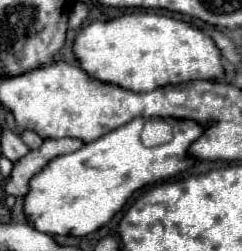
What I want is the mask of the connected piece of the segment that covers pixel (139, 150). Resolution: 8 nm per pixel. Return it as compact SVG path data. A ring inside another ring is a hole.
M136 117L130 123L102 135L100 139L86 143L82 149L52 159L30 181L30 193L24 201L24 213L32 225L48 235L88 235L106 225L136 193L138 189L166 181L186 169L196 159L188 155L188 147L206 131L206 125L182 119L172 121L174 139L162 147L144 147L140 143L140 131L146 119Z

